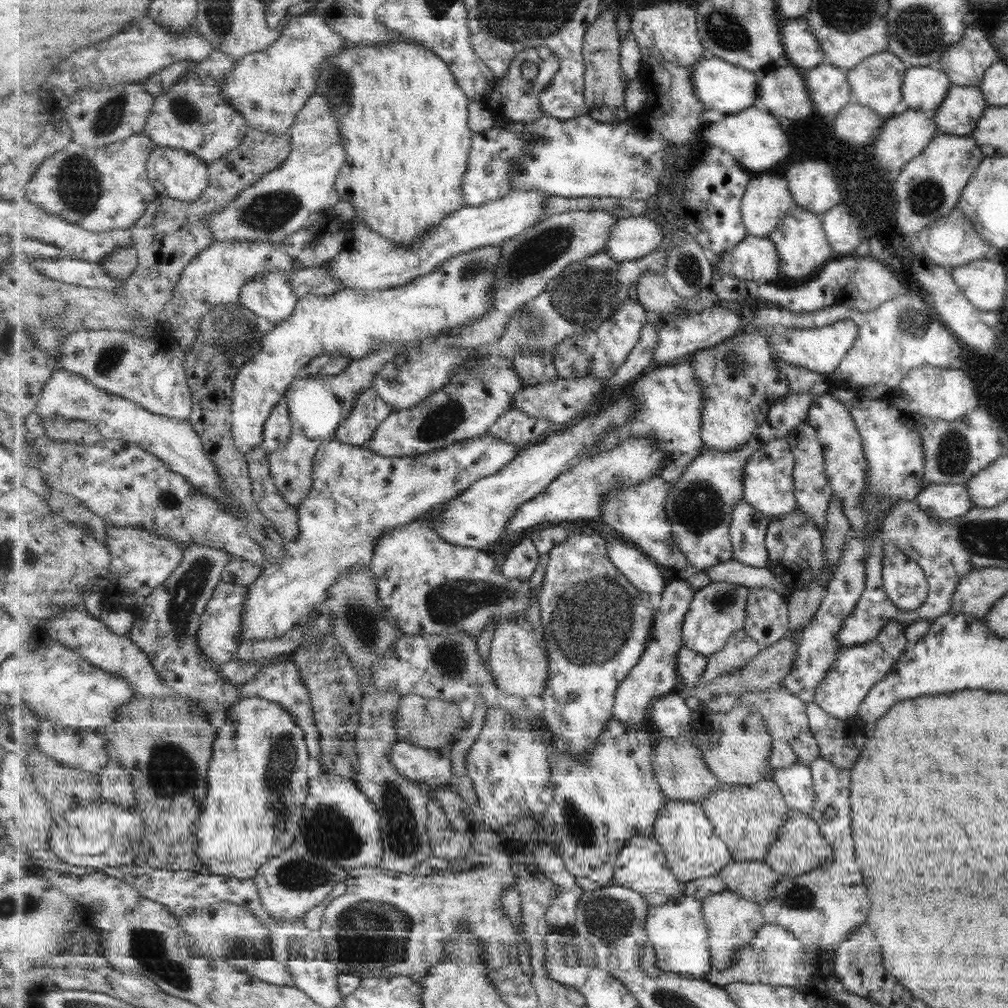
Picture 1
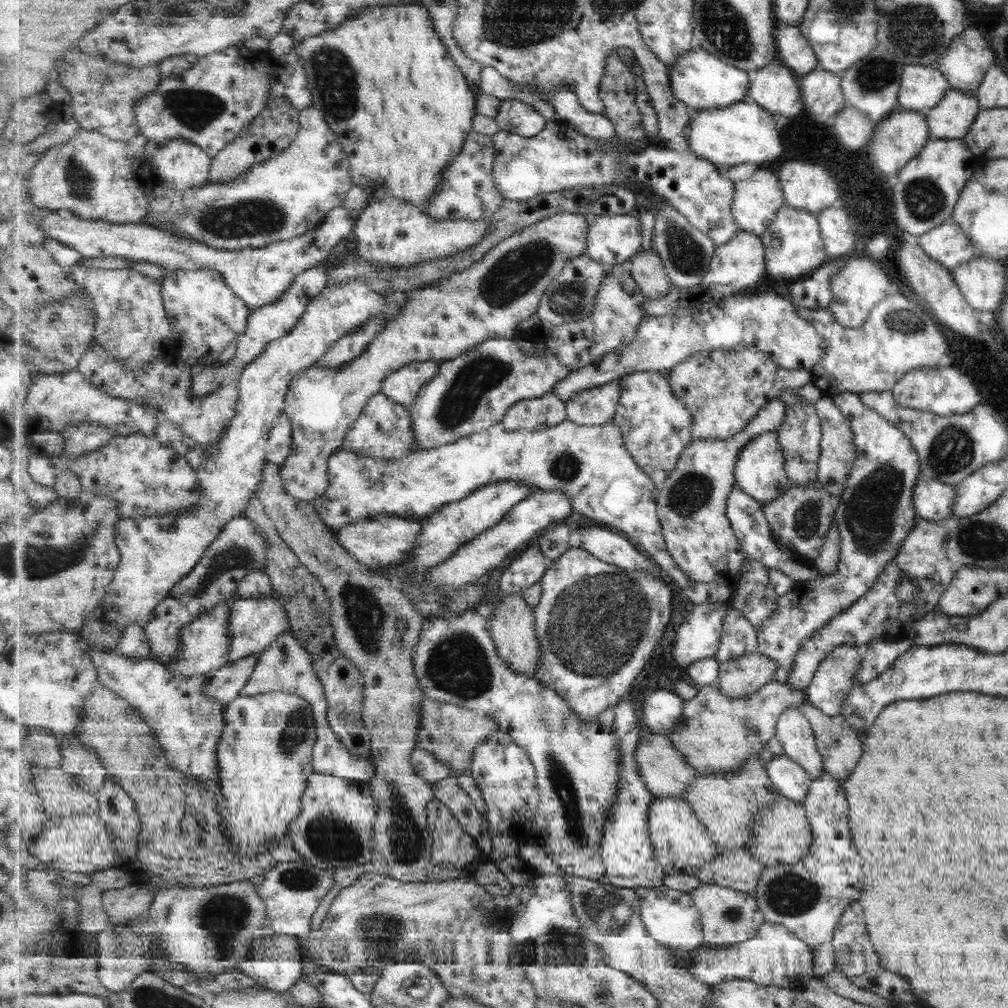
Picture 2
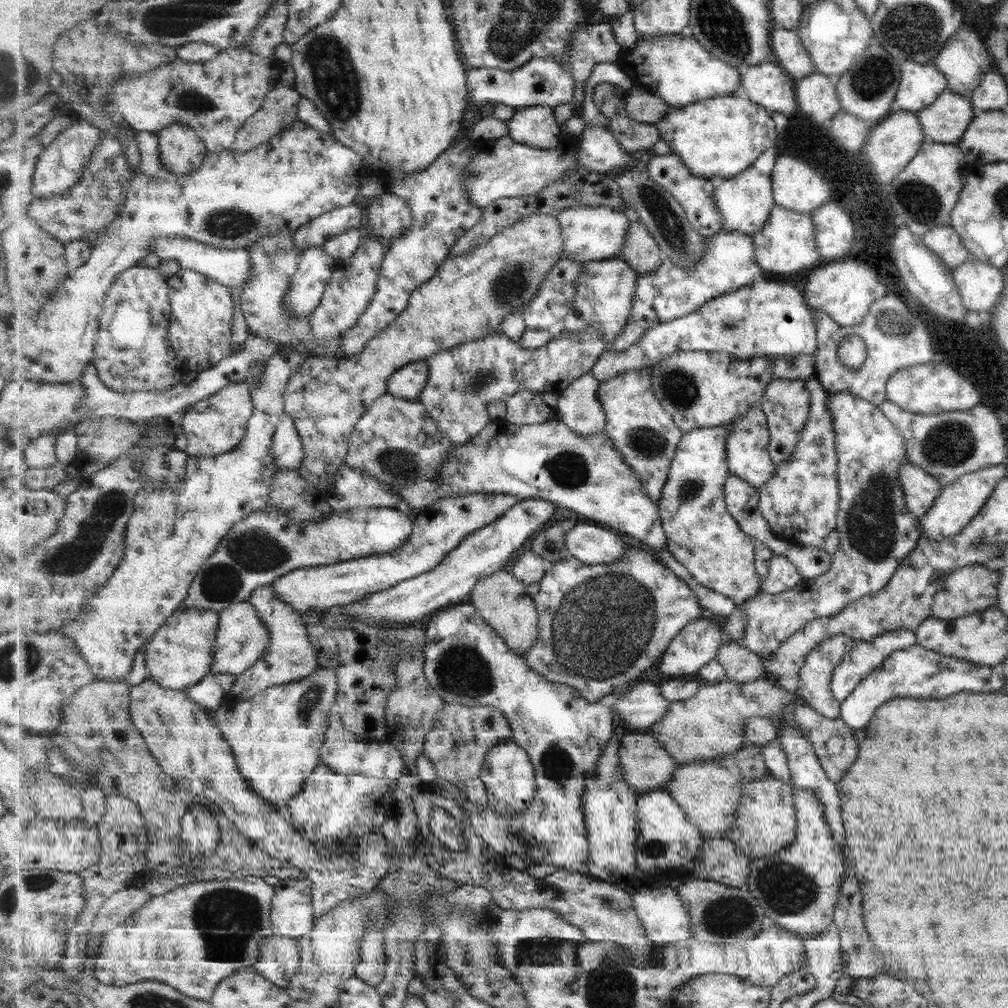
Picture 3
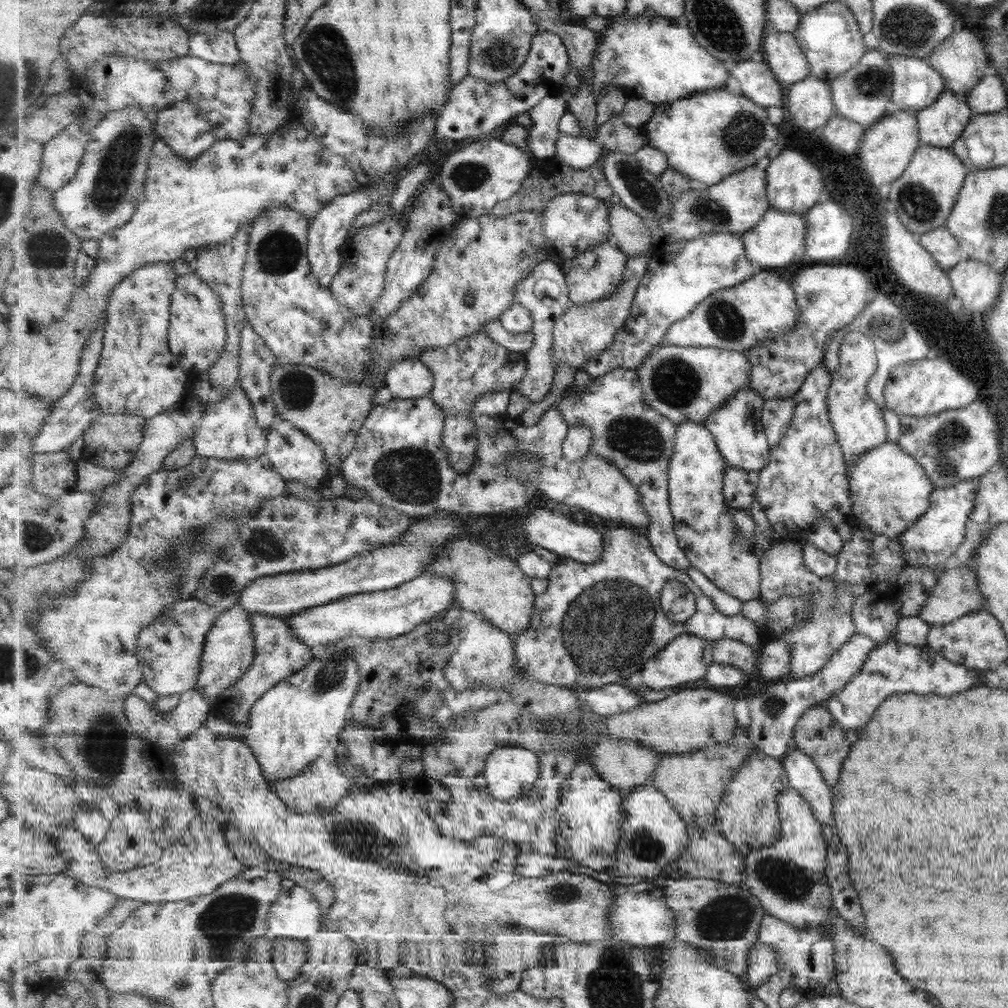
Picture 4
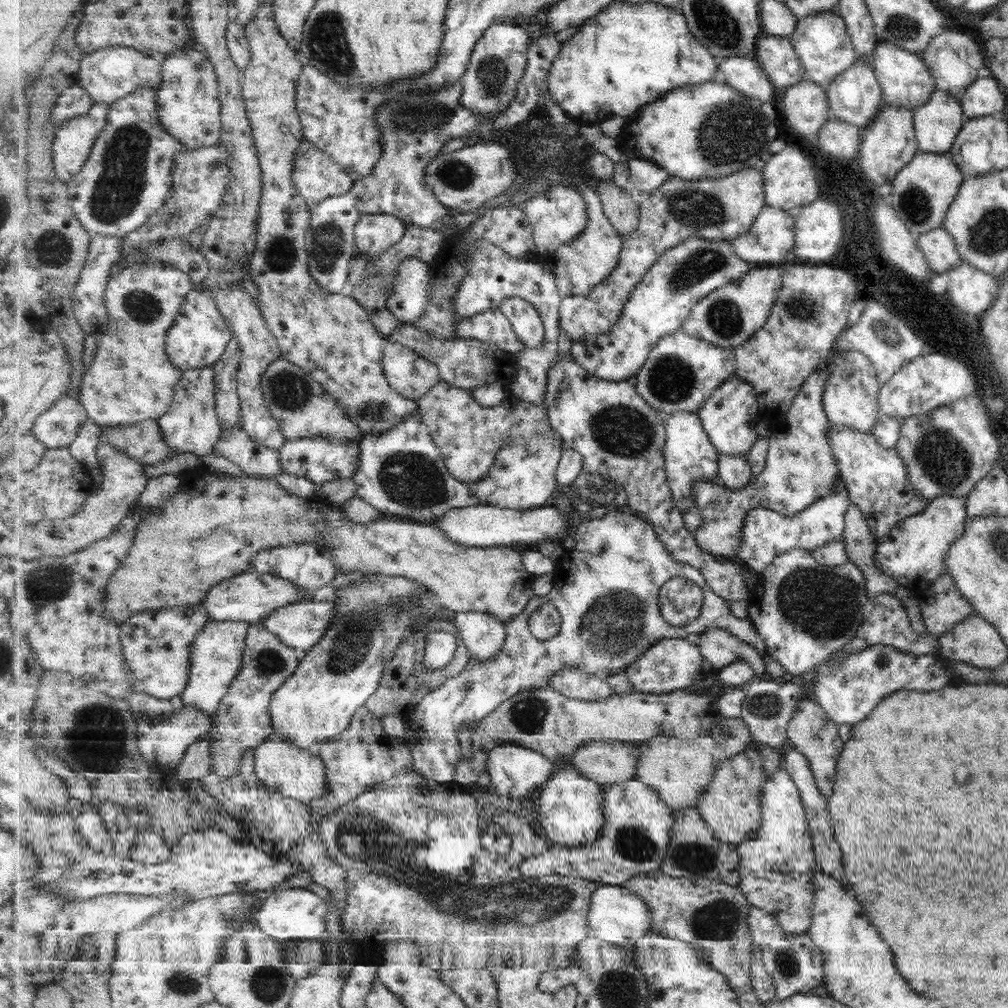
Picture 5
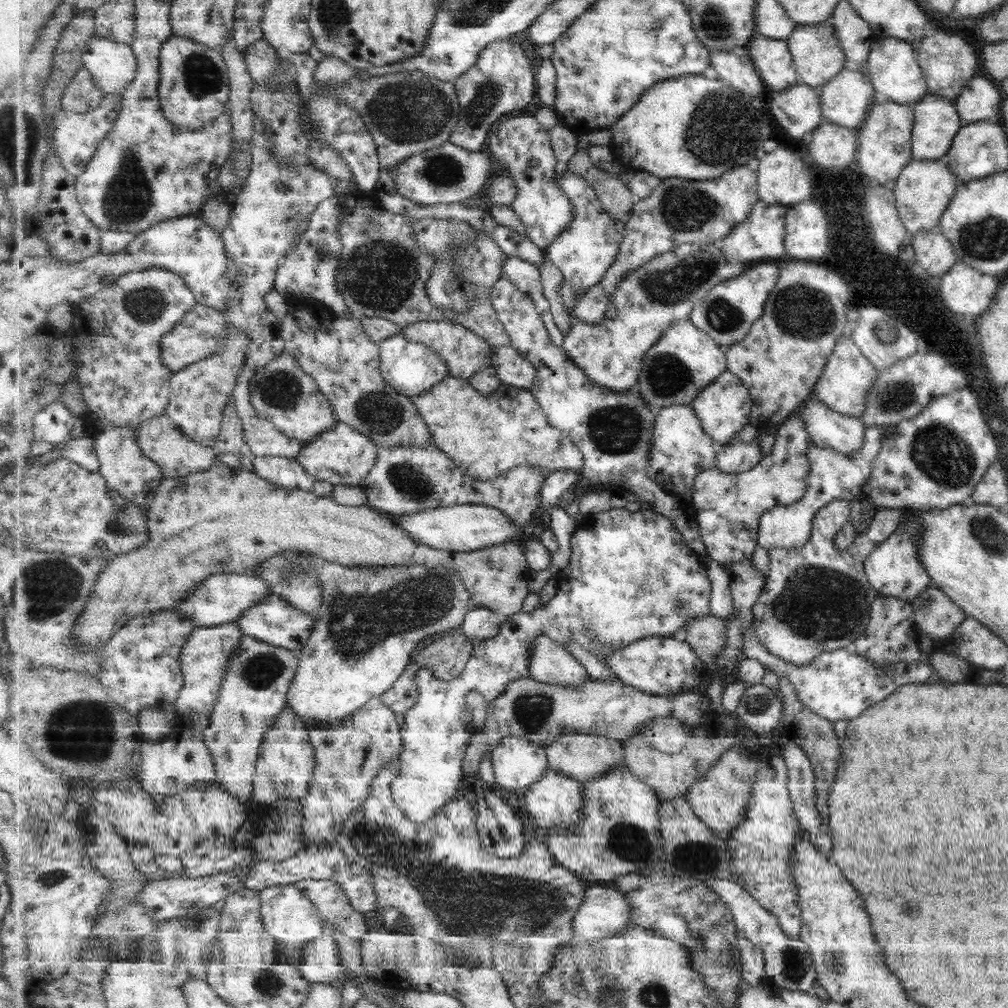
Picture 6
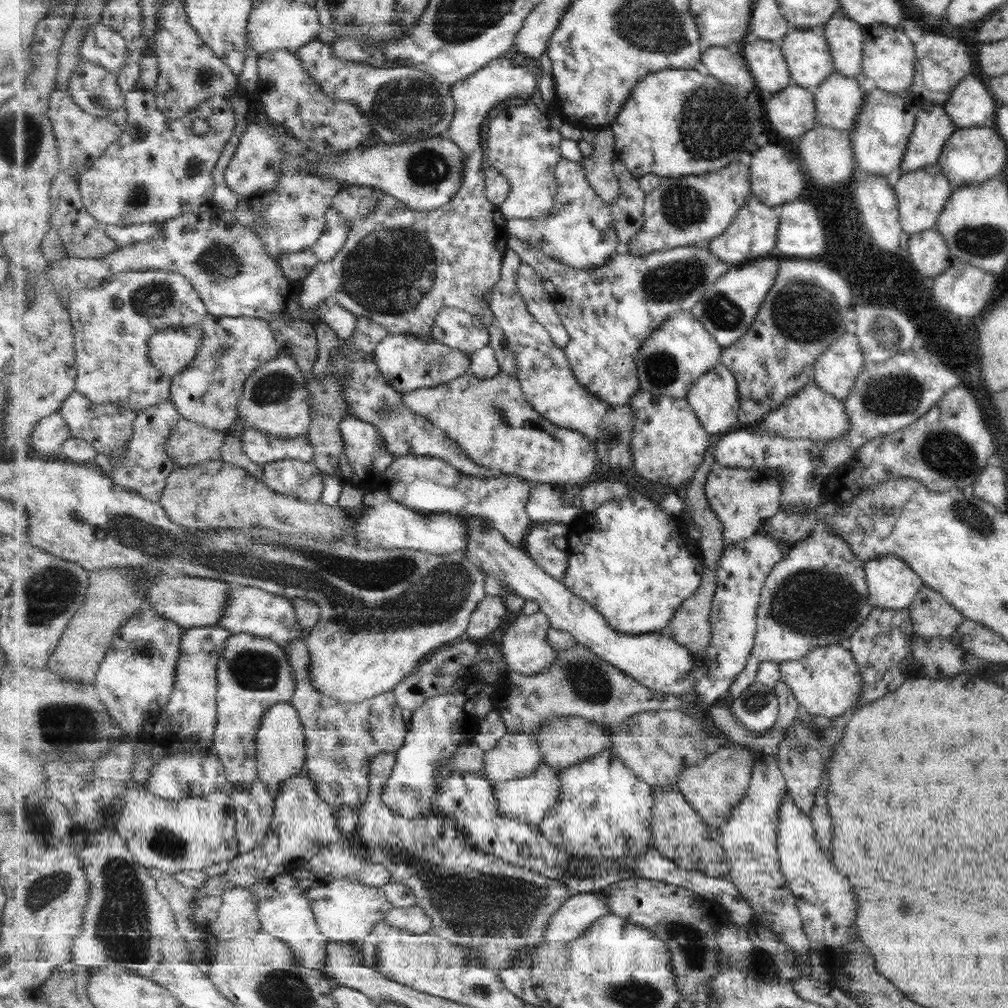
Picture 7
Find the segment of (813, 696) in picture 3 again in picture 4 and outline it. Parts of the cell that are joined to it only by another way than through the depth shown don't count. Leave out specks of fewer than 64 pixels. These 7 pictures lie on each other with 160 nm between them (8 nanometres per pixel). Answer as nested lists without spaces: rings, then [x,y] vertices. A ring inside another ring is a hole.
[[[785,540],[780,543],[772,544],[771,548],[764,554],[761,554],[761,574],[762,574],[762,589],[760,598],[770,605],[772,602],[777,602],[781,597],[793,595],[794,597],[803,597],[806,600],[807,617],[796,626],[796,628],[784,628],[780,634],[776,634],[774,639],[787,641],[792,646],[792,672],[794,678],[805,678],[813,676],[820,672],[822,666],[828,662],[828,658],[850,640],[850,637],[855,632],[853,626],[851,607],[852,600],[855,596],[850,592],[850,588],[844,582],[834,584],[832,575],[819,577],[807,567],[806,552],[808,548],[802,543],[795,540]]]

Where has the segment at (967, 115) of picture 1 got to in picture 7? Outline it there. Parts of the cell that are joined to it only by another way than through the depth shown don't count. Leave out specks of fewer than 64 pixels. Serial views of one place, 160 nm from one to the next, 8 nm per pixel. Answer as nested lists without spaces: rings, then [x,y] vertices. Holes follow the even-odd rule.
[[[919,103],[913,131],[900,162],[900,172],[937,164],[941,147],[955,129],[942,105]]]

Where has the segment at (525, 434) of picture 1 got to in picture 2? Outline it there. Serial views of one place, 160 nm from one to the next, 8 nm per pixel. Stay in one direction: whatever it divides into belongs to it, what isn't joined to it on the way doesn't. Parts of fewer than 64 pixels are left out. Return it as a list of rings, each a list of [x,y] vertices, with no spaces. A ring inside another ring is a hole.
[[[554,392],[514,404],[504,418],[507,430],[541,430],[567,419],[566,403]]]

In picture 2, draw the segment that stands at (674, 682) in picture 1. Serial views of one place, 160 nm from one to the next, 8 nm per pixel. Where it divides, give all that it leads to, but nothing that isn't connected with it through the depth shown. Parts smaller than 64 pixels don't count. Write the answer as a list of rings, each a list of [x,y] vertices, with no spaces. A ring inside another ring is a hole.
[[[623,698],[614,707],[616,714],[616,731],[620,738],[620,754],[622,758],[622,780],[616,802],[610,808],[609,823],[604,829],[602,840],[603,860],[606,866],[604,880],[613,886],[635,889],[638,886],[658,888],[664,885],[668,874],[657,862],[653,850],[652,836],[649,830],[649,809],[654,795],[642,777],[640,764],[635,758],[635,751],[640,744],[639,718],[635,710],[635,702],[631,698]]]

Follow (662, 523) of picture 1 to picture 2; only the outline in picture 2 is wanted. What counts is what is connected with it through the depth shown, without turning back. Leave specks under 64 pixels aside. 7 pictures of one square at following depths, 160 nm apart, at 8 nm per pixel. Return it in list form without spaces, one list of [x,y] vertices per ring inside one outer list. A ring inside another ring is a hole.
[[[569,419],[561,421],[557,426],[550,426],[541,430],[507,430],[504,423],[496,424],[480,433],[460,438],[443,446],[433,449],[417,449],[410,455],[398,459],[383,460],[369,455],[357,454],[347,449],[337,449],[328,458],[329,483],[328,490],[323,497],[314,504],[317,513],[324,523],[339,533],[346,524],[357,524],[369,521],[377,515],[397,515],[409,520],[415,517],[429,518],[444,505],[459,502],[468,498],[469,494],[479,490],[481,486],[496,482],[521,482],[529,486],[532,491],[559,492],[567,494],[575,513],[599,522],[623,534],[633,544],[638,544],[660,566],[665,576],[671,576],[672,584],[678,588],[679,594],[688,598],[694,604],[725,604],[730,602],[733,590],[726,584],[697,582],[684,570],[681,570],[668,550],[668,544],[663,534],[663,526],[659,514],[660,488],[653,484],[636,459],[629,452],[625,444],[620,426],[611,421],[601,426],[583,426]]]

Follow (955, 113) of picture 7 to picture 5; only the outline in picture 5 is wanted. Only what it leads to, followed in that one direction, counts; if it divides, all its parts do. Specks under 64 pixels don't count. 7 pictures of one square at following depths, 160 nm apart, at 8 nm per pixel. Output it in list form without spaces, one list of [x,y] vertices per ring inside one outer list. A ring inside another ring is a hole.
[[[991,76],[976,78],[957,101],[966,119],[993,114],[998,116],[1006,108],[1006,97],[1001,92],[998,83]]]

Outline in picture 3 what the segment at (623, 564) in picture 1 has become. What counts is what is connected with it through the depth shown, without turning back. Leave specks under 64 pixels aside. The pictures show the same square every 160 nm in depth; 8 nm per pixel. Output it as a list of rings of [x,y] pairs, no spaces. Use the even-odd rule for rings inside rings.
[[[599,524],[574,526],[565,537],[565,546],[570,556],[590,565],[611,564],[627,553],[625,542],[614,530]]]

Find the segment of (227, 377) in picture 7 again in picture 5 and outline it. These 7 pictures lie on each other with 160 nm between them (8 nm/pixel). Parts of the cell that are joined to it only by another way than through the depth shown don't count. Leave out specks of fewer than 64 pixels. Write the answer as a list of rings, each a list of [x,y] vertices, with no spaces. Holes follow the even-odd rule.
[[[213,365],[184,371],[170,409],[158,419],[166,443],[177,453],[191,452],[200,458],[213,453],[215,445],[218,445],[223,420],[216,411],[214,372]]]

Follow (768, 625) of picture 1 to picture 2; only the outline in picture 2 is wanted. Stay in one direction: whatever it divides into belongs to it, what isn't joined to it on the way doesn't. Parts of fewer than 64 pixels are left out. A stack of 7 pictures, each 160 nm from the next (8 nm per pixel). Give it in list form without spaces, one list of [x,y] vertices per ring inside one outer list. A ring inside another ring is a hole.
[[[751,560],[749,564],[751,568],[732,593],[729,604],[741,610],[757,629],[775,615],[781,596],[769,580],[769,567],[758,560]]]

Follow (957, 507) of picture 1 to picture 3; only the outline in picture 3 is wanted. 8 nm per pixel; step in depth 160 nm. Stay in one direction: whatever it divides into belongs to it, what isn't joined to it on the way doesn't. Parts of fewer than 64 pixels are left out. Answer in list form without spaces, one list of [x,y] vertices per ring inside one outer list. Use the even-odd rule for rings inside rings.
[[[906,457],[897,468],[897,482],[901,486],[905,510],[918,519],[929,511],[942,488],[925,470],[913,466]]]

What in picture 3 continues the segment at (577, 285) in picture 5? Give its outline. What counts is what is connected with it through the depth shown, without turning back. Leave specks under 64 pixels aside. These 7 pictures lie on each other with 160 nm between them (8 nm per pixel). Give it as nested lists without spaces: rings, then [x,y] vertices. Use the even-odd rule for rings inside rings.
[[[619,256],[609,260],[593,260],[583,263],[583,273],[578,280],[574,309],[564,318],[561,333],[598,328],[606,342],[612,346],[631,322],[638,277],[639,274]]]

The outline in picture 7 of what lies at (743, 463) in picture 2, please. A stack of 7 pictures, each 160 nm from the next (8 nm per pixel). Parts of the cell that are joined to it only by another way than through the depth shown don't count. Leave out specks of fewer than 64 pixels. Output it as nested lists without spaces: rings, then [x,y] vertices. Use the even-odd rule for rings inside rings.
[[[721,361],[713,370],[694,383],[686,399],[696,411],[701,424],[709,434],[723,435],[731,432],[740,422],[740,390],[736,374],[729,370]]]

